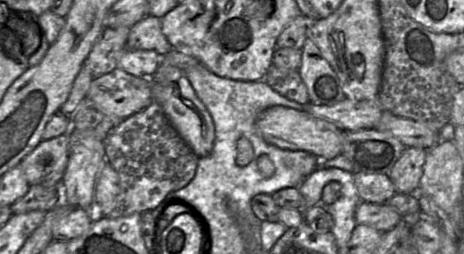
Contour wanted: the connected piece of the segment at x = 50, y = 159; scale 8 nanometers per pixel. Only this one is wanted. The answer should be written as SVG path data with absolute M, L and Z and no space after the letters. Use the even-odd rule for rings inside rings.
M69 133L42 140L19 164L32 185L60 186L69 160Z

